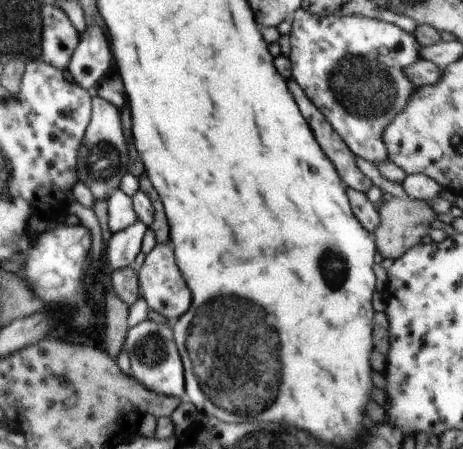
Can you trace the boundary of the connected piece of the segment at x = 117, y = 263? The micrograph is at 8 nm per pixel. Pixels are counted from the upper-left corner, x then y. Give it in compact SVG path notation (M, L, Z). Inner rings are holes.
M135 219L129 226L110 236L105 245L105 254L113 271L125 268L135 260L141 252L142 238L147 229L146 224Z

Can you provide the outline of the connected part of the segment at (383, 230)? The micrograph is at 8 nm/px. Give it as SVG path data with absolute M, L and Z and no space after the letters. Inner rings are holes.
M407 195L401 198L392 197L386 202L379 202L377 210L380 221L373 232L381 259L398 259L399 256L409 251L413 244L419 243L431 228L429 224L435 219L434 215L437 214L427 201L415 200Z

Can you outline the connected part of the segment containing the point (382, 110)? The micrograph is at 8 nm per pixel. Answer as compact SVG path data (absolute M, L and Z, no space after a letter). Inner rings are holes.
M302 8L293 12L290 16L291 26L288 32L290 42L290 52L288 59L291 65L291 74L293 80L298 82L298 85L304 90L305 96L324 114L324 117L330 122L334 131L345 141L348 148L356 157L362 158L371 164L378 165L385 163L387 158L387 148L383 142L384 129L392 122L394 116L399 115L406 108L408 100L411 98L412 92L415 90L415 84L404 73L404 69L415 63L419 58L419 42L412 33L405 32L397 25L372 19L371 17L364 17L363 15L325 15L320 17L312 15Z

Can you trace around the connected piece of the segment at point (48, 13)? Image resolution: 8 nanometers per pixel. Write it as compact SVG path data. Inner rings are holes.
M50 3L41 4L39 15L42 25L38 58L63 71L68 67L78 44L78 33L61 9Z

